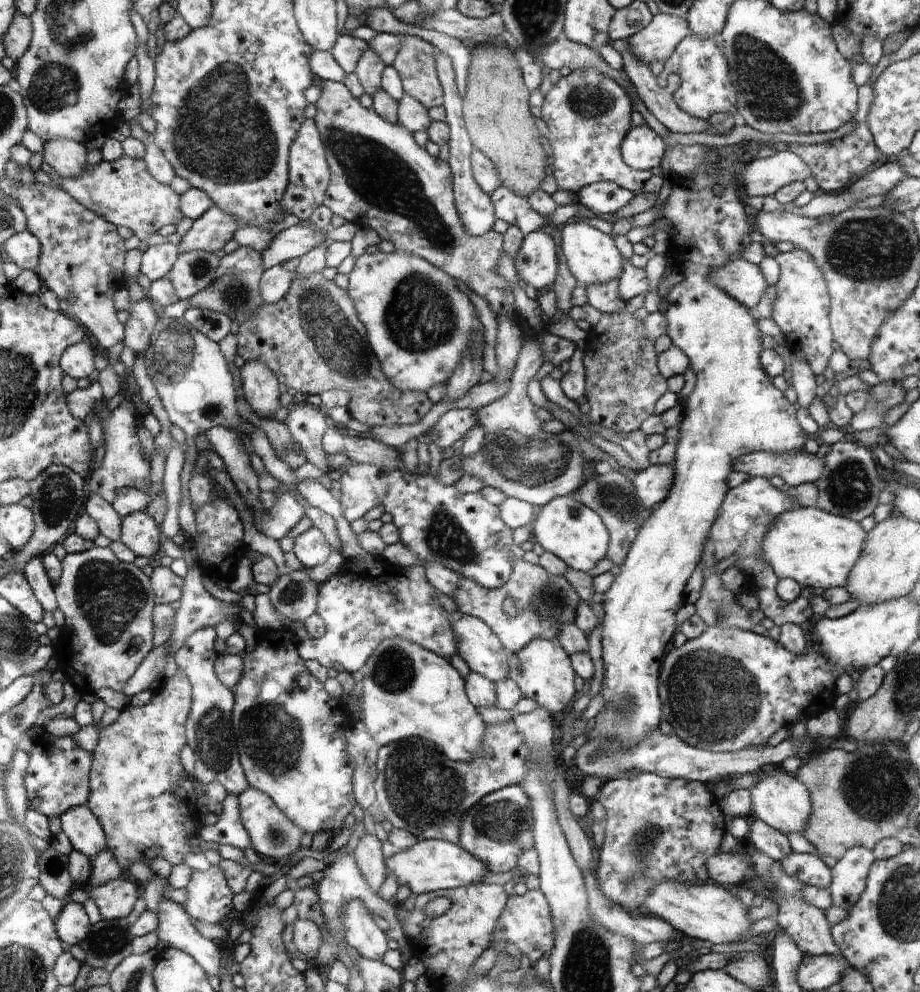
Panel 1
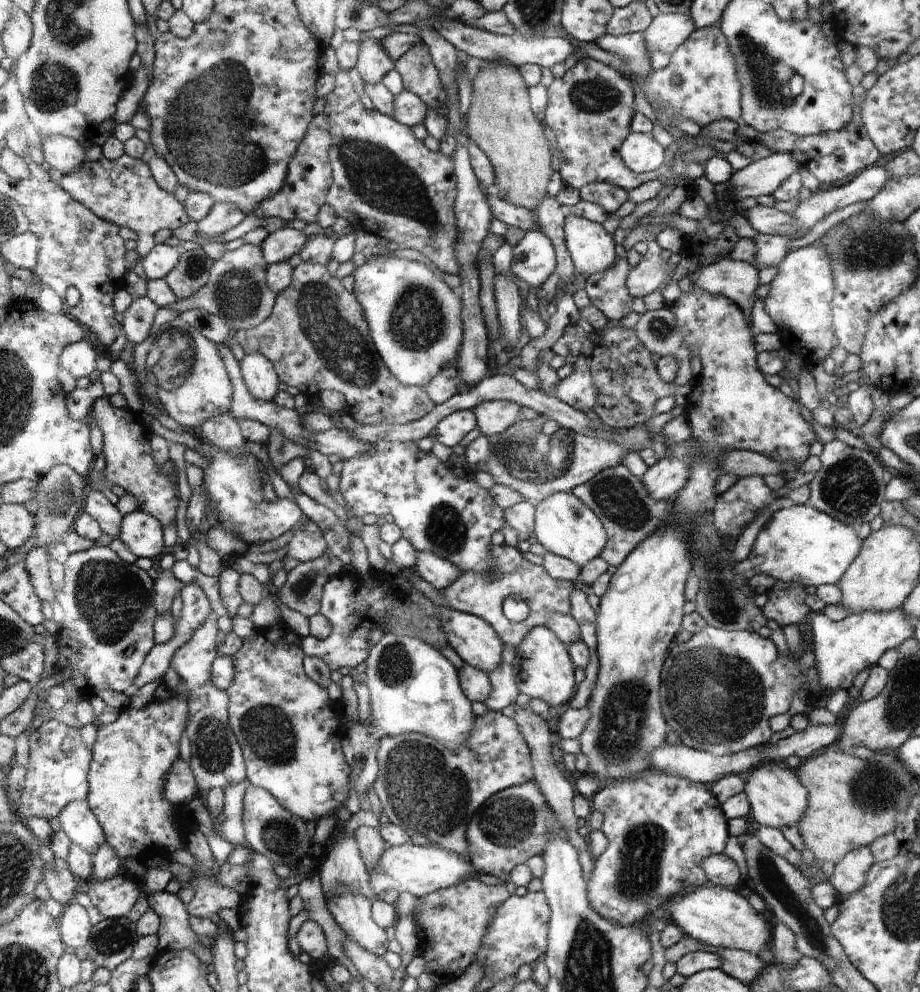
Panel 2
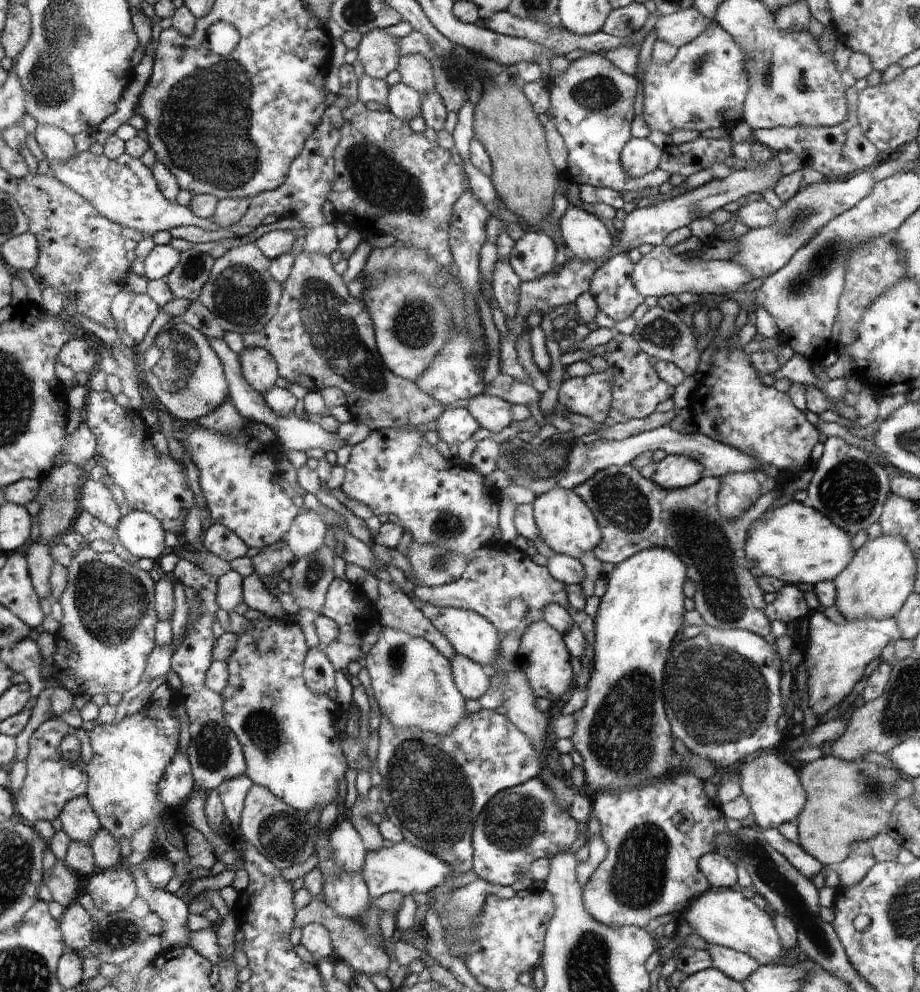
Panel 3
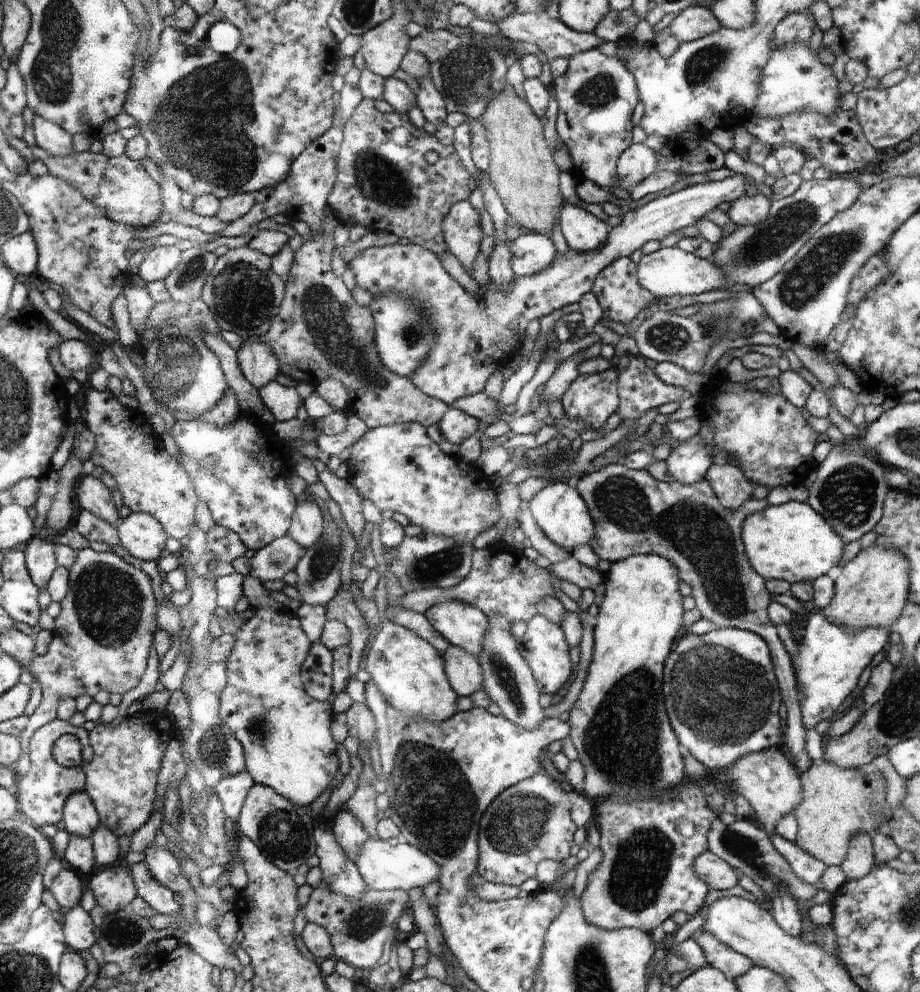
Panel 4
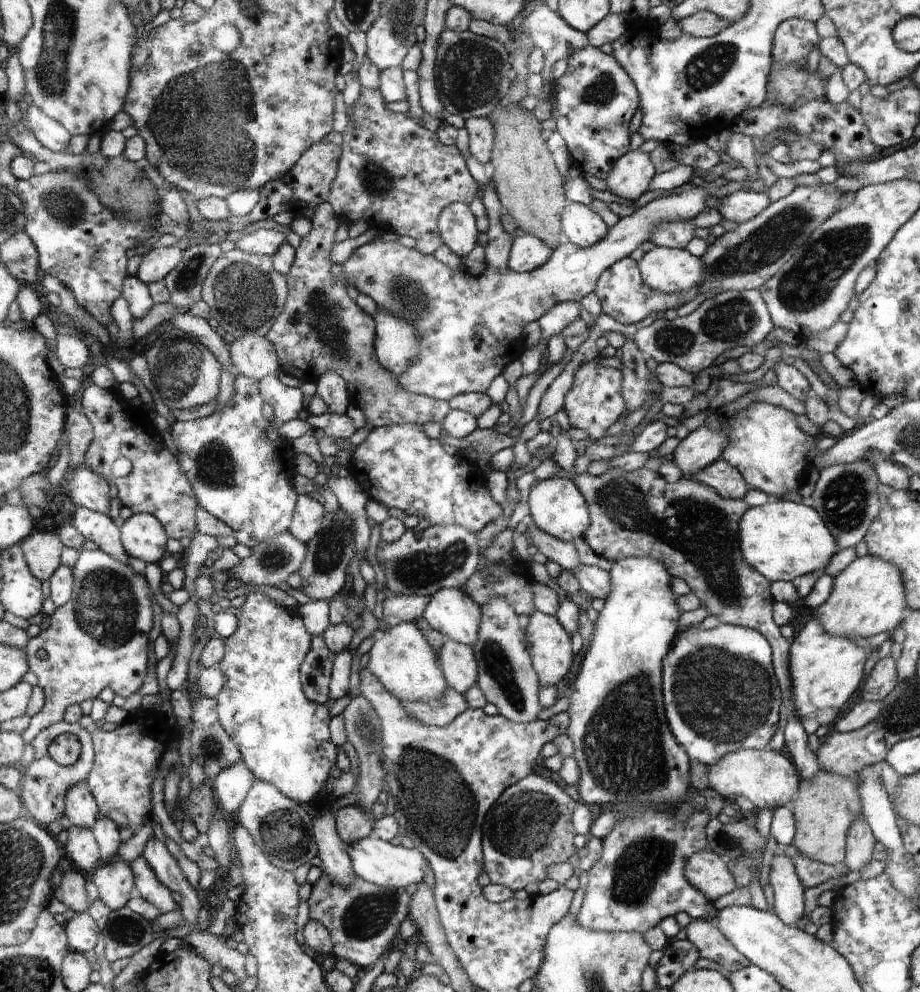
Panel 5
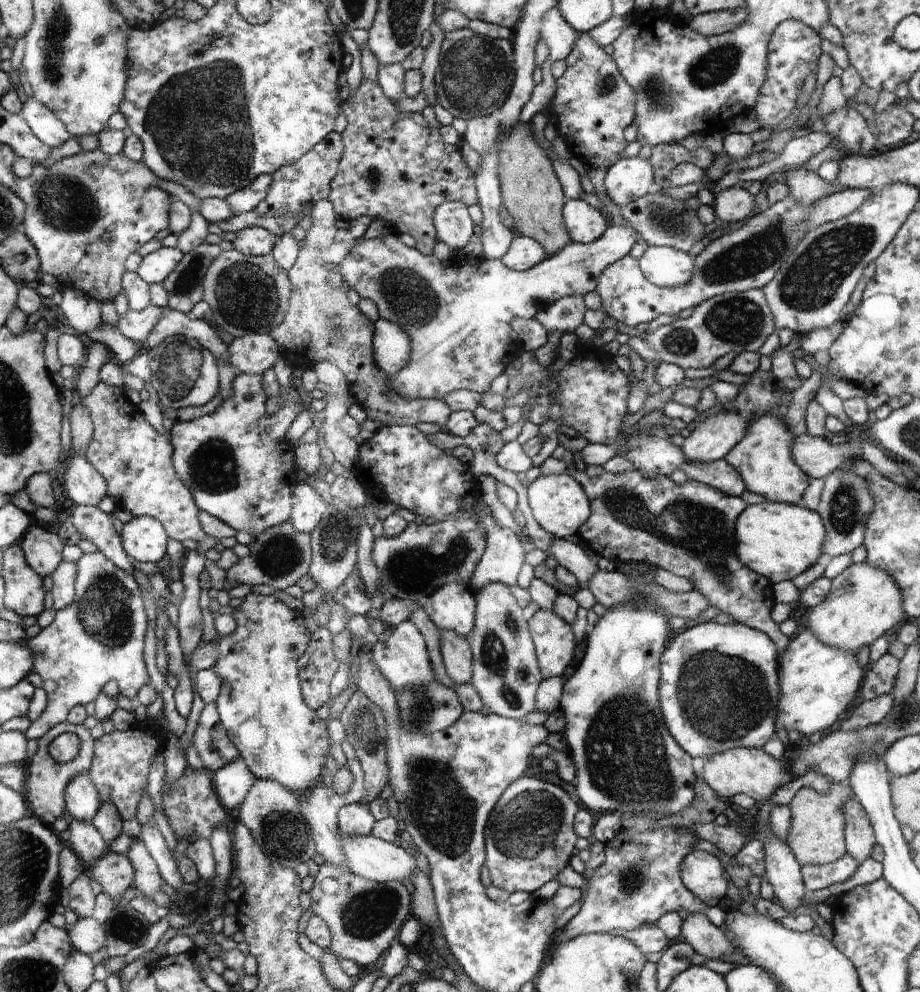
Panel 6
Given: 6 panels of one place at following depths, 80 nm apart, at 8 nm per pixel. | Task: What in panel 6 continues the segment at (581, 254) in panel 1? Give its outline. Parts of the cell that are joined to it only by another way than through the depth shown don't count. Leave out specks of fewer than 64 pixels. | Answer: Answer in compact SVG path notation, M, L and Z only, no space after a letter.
M569 199L563 215L567 231L579 243L594 242L609 228L600 211L582 199Z

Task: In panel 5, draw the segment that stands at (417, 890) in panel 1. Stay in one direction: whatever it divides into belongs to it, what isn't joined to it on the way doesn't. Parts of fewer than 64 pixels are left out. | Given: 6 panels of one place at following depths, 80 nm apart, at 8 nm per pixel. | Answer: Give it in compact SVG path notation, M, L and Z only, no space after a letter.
M370 836L346 847L354 872L365 881L381 887L406 887L418 884L424 878L429 862L418 849L407 849L402 845L392 845L389 841Z

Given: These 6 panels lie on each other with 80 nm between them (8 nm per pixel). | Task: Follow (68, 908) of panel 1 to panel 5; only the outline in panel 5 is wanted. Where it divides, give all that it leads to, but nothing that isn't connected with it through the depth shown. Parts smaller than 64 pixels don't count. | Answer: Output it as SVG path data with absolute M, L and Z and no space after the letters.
M86 911L68 914L66 936L69 936L72 950L86 952L86 950L99 949L96 944L100 936L99 930L96 922Z

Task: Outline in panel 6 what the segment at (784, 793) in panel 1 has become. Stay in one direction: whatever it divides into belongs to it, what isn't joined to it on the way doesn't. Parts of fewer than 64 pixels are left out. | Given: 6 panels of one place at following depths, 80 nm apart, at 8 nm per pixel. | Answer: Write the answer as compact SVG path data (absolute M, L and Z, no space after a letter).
M734 747L731 748L728 751L722 751L719 753L714 753L713 755L710 755L709 757L703 758L704 761L704 766L702 766L702 773L701 777L706 781L706 784L712 788L712 790L715 790L720 797L724 797L727 800L731 800L733 796L736 796L737 794L745 794L748 795L750 798L753 798L756 802L766 802L766 798L770 798L772 796L772 792L780 786L780 784L788 784L790 782L790 778L788 778L788 773L787 773L787 780L784 781L784 762L783 758L776 760L772 756L768 755L764 749L759 749L759 748L750 748L750 747Z

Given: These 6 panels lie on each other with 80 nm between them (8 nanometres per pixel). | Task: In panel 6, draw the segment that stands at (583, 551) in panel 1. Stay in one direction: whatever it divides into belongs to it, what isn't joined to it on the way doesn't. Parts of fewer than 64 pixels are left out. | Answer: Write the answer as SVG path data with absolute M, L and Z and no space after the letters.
M564 471L561 474L538 475L526 486L527 503L532 509L534 520L556 539L566 539L576 535L580 528L590 518L590 505L588 497L580 483Z

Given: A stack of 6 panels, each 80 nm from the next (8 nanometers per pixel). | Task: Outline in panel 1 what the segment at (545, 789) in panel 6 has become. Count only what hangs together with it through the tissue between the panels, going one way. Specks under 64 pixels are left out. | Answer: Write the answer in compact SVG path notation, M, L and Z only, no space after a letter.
M508 785L486 795L466 812L462 821L459 845L488 865L492 874L512 871L520 855L534 843L533 801L520 785Z

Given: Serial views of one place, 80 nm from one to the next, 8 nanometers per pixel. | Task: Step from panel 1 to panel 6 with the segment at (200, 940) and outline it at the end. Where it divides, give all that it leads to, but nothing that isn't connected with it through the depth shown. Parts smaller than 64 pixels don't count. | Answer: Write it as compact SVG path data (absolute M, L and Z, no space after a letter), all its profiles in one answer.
M142 840L132 844L127 857L134 867L134 886L140 890L142 896L151 900L151 896L154 896L158 891L162 891L162 877Z

